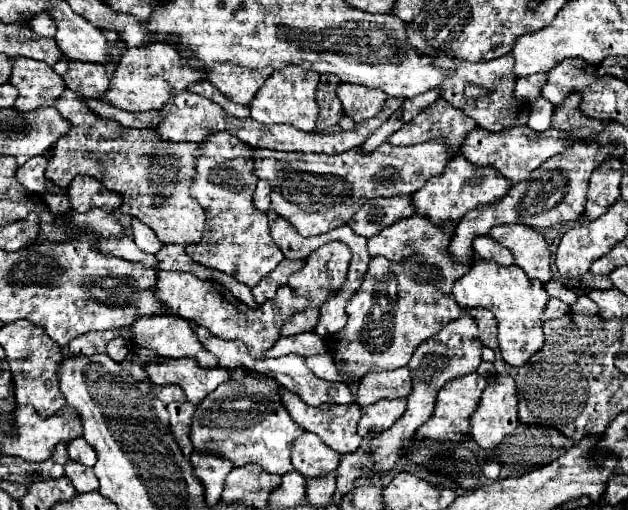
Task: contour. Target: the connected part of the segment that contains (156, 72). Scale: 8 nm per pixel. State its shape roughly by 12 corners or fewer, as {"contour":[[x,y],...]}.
{"contour":[[164,43],[130,47],[102,99],[158,111],[206,77]]}

